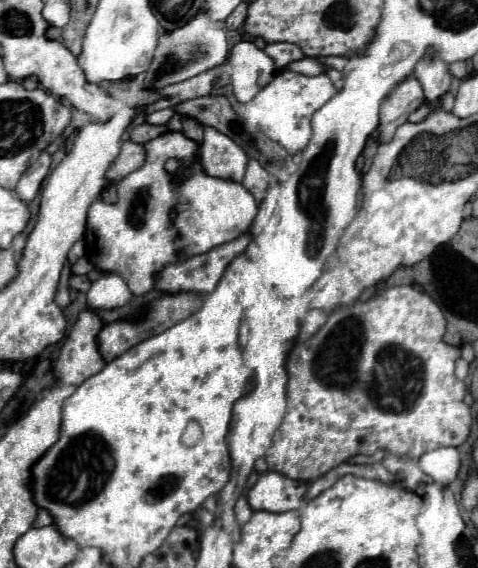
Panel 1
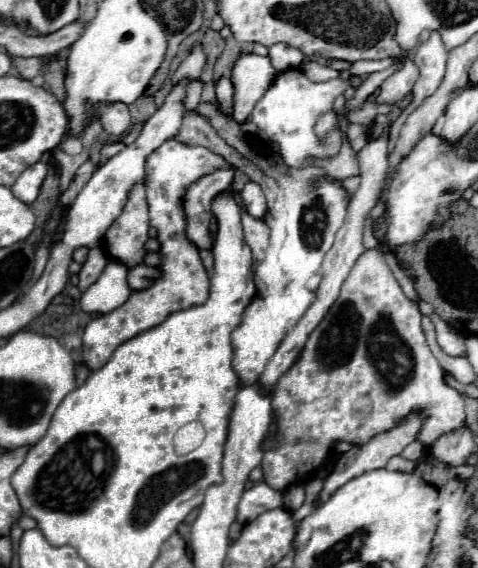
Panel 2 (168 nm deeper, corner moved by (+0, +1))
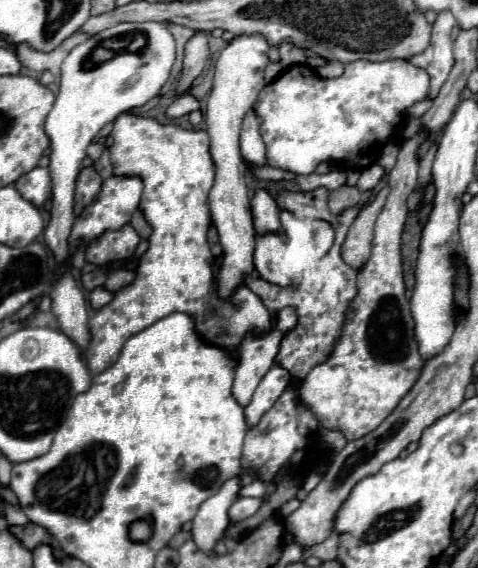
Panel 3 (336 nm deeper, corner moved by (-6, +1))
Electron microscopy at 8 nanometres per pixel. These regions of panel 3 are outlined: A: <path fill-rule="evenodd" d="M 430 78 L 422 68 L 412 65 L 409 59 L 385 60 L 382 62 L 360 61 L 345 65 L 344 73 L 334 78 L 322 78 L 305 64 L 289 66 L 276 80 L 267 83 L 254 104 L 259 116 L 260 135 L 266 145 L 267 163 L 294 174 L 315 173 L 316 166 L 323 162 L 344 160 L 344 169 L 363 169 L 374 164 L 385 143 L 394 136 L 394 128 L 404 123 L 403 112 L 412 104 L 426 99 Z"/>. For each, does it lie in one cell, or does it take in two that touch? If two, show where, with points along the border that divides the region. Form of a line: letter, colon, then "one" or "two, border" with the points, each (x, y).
A: one

